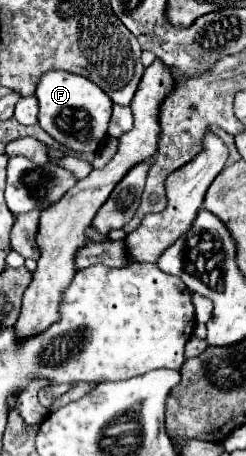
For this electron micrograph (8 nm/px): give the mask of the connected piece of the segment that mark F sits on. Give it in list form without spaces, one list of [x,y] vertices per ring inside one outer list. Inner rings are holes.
[[[54,69],[44,73],[36,83],[36,97],[40,101],[38,123],[46,133],[50,133],[60,145],[68,147],[70,151],[76,153],[98,151],[100,143],[106,137],[112,101],[96,83],[82,75]]]

